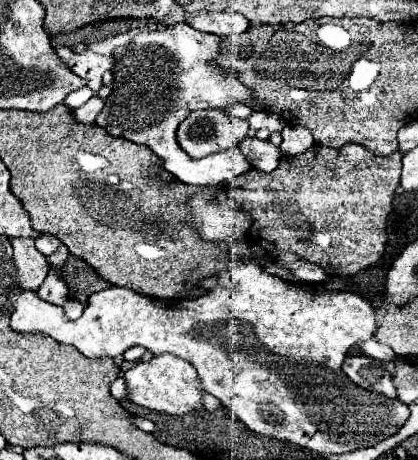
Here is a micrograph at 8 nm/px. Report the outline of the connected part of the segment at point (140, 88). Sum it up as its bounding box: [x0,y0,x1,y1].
[97,23,251,185]

